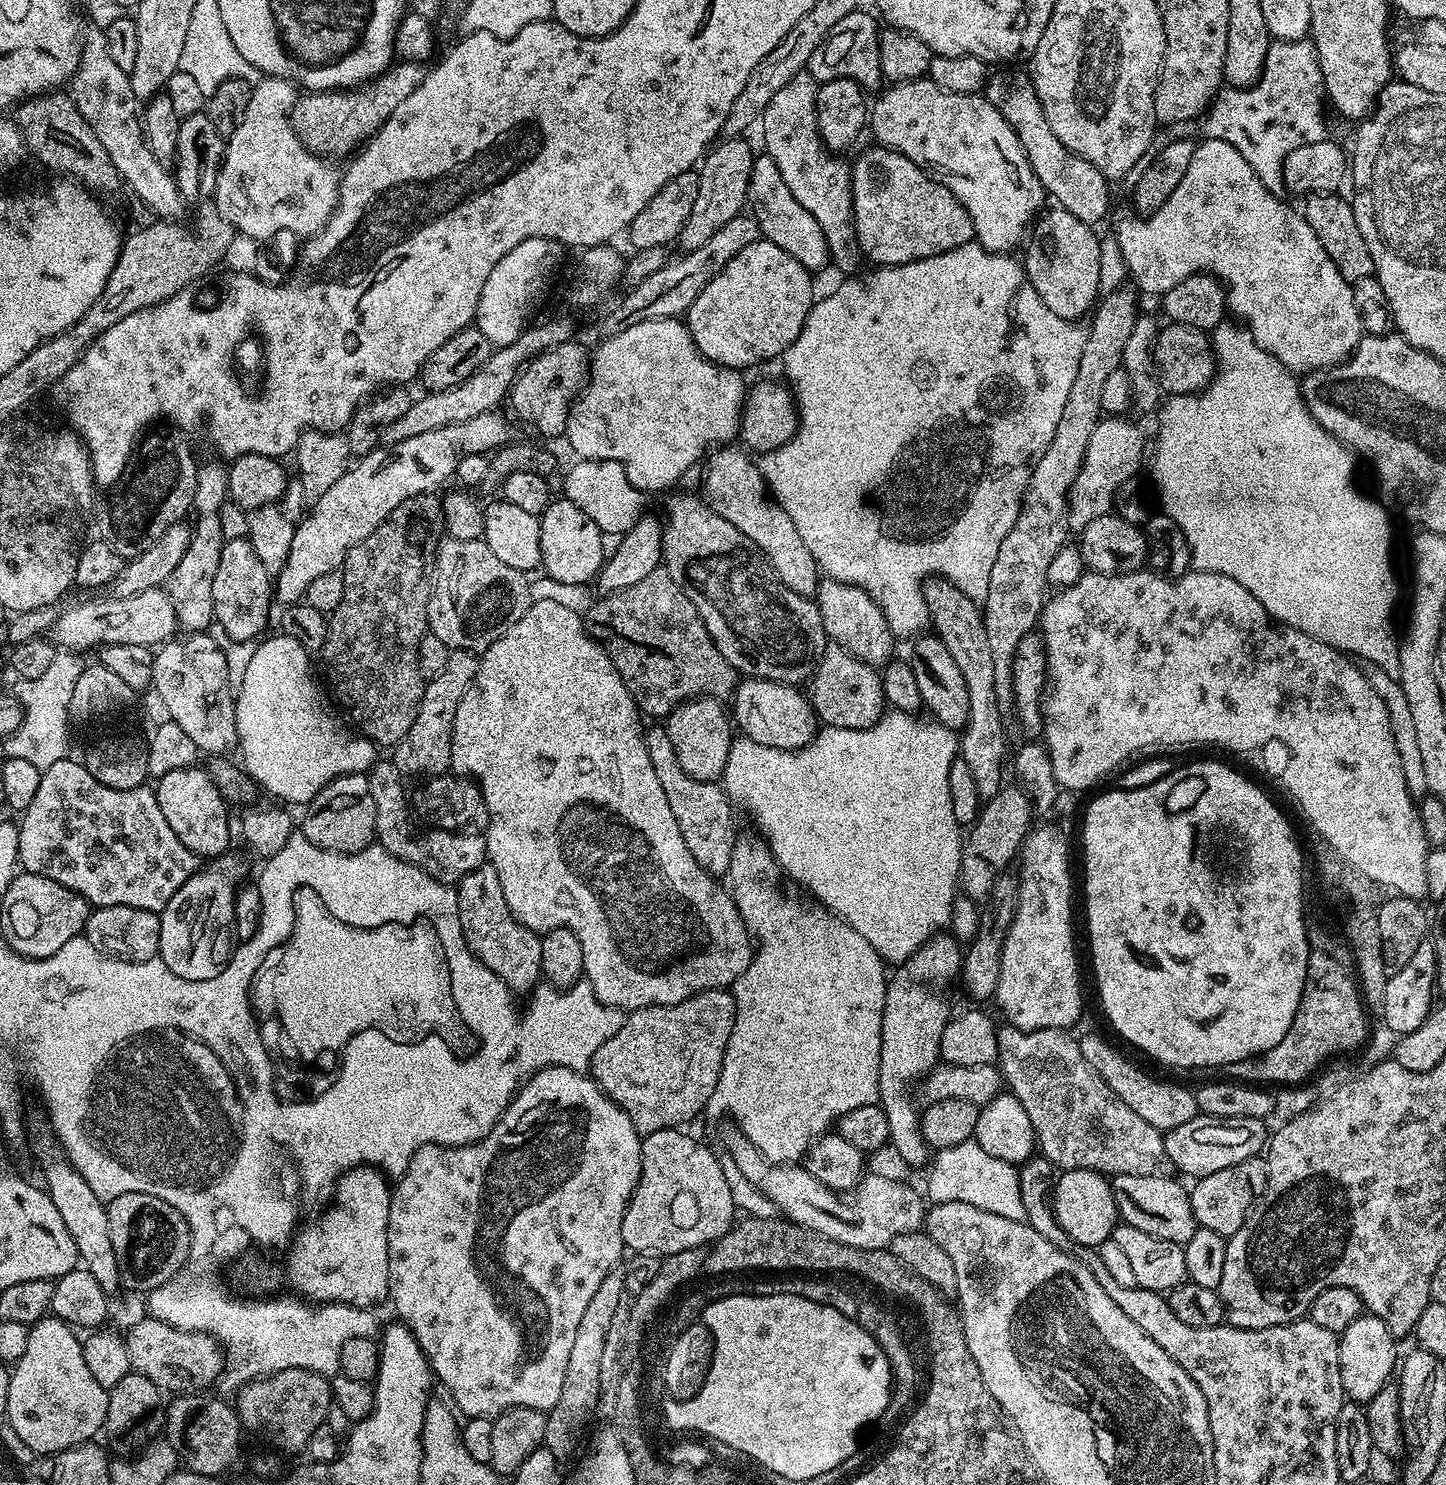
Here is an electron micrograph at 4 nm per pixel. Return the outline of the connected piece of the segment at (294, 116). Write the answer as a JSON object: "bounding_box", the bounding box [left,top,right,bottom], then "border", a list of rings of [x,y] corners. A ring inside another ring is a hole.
{"bounding_box":[290,60,426,158],"border":[[[415,60],[396,62],[381,76],[355,90],[297,95],[290,117],[296,137],[308,147],[309,152],[325,158],[336,158],[336,155],[347,157],[355,153],[369,136],[373,136],[384,125],[386,118],[398,110],[399,104],[410,98],[418,86],[422,86],[426,72],[420,68],[423,67]]]}

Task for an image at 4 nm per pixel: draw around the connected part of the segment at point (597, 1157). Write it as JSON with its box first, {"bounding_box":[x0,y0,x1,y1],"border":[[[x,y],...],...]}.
{"bounding_box":[386,1068,641,1418],"border":[[[544,1068],[521,1084],[516,1097],[500,1115],[498,1122],[477,1144],[463,1144],[460,1148],[446,1148],[443,1144],[422,1146],[395,1181],[386,1234],[390,1304],[400,1315],[397,1316],[399,1323],[405,1324],[414,1334],[418,1346],[422,1346],[433,1377],[444,1383],[445,1390],[452,1395],[451,1403],[461,1413],[464,1411],[465,1417],[495,1418],[507,1408],[537,1408],[539,1412],[547,1413],[554,1402],[558,1402],[558,1394],[562,1394],[562,1382],[566,1378],[570,1346],[574,1346],[574,1334],[578,1330],[578,1321],[586,1311],[586,1302],[594,1298],[594,1290],[602,1286],[602,1278],[606,1278],[608,1271],[621,1263],[620,1255],[626,1252],[622,1218],[640,1181],[641,1139],[640,1133],[634,1130],[634,1122],[630,1122],[627,1114],[596,1085],[595,1080],[569,1068]]]}

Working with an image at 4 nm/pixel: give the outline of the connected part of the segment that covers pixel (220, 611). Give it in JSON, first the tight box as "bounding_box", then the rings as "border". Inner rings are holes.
{"bounding_box":[212,538,274,642],"border":[[[246,538],[225,540],[222,554],[218,557],[218,571],[214,573],[212,615],[215,623],[220,624],[230,638],[252,642],[267,626],[272,608],[274,609],[274,580],[266,566],[262,566],[258,554],[254,554],[254,546]]]}

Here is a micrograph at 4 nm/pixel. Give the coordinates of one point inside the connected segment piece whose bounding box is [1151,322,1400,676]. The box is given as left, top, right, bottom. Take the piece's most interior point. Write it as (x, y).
(1264, 494)

